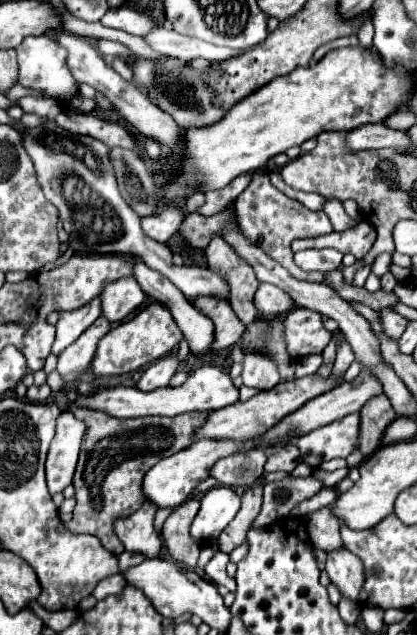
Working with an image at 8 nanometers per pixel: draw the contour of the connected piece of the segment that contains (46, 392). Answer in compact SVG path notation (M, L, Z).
M42 384L42 386L30 386L28 388L28 394L26 394L26 398L30 400L30 402L46 402L46 398L50 396L50 386L48 384Z

